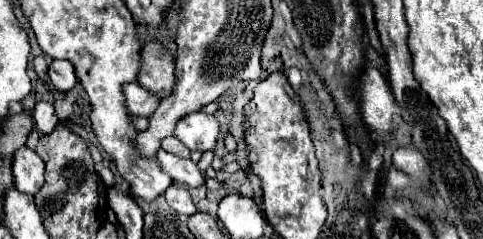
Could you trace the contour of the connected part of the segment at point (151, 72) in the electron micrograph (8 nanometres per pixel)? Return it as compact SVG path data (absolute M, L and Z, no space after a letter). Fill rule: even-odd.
M156 40L146 42L142 48L142 70L138 84L156 92L160 100L168 96L174 84L174 56Z

